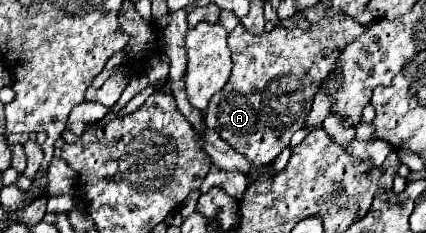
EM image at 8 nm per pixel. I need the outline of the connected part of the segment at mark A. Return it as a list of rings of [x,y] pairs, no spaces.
[[[324,17],[308,29],[276,27],[258,35],[238,25],[228,35],[234,61],[232,75],[210,99],[206,125],[218,125],[218,133],[232,149],[242,153],[254,167],[266,167],[290,145],[290,137],[304,127],[312,99],[330,67],[334,67],[338,51],[360,33],[362,25],[350,17]]]

